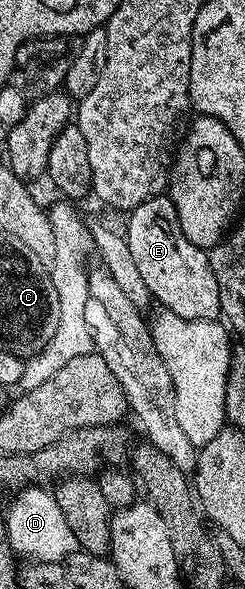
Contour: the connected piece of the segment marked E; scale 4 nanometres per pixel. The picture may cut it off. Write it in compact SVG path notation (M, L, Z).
M170 196L148 199L129 210L127 217L130 218L126 221L124 236L151 298L159 301L162 309L180 315L180 319L215 320L222 308L220 287L216 287L216 275L212 275L209 252L196 247L184 235Z

